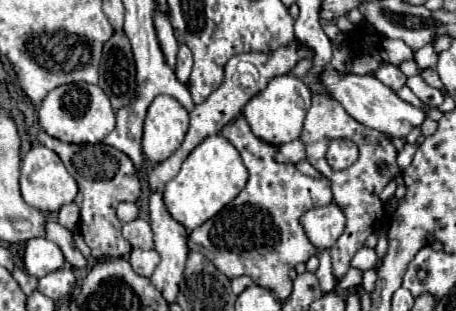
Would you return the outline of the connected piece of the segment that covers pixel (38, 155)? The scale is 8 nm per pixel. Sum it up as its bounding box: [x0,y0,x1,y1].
[21,144,77,214]

